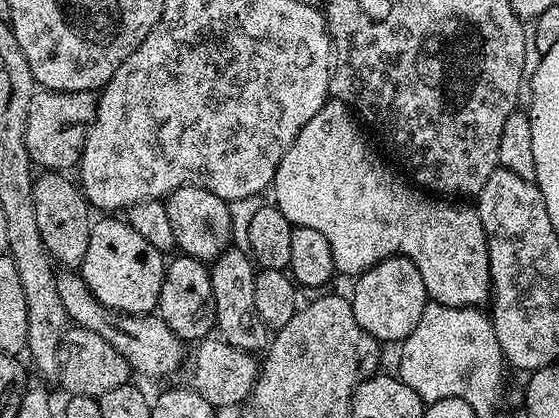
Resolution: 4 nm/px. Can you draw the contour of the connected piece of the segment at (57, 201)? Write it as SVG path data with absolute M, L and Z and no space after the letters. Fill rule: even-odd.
M44 172L33 181L34 190L34 211L37 217L38 229L41 233L42 244L48 250L48 253L57 263L59 261L64 268L79 268L84 263L86 248L90 248L90 232L92 231L93 215L90 216L90 207L88 199L85 198L83 190L75 181L72 182L60 172Z

